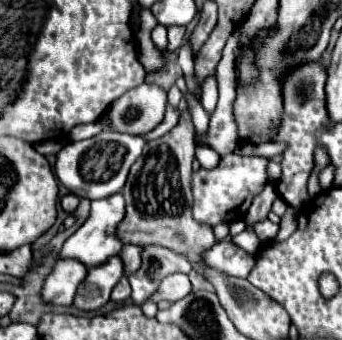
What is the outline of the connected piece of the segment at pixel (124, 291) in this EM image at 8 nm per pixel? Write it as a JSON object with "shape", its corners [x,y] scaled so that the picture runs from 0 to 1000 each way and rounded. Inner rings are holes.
{"shape":[[[360,812],[360,818],[348,824],[348,835],[330,847],[325,882],[342,888],[342,894],[354,894],[360,882],[377,882],[377,876],[383,876],[383,841],[377,841],[377,824]]]}

